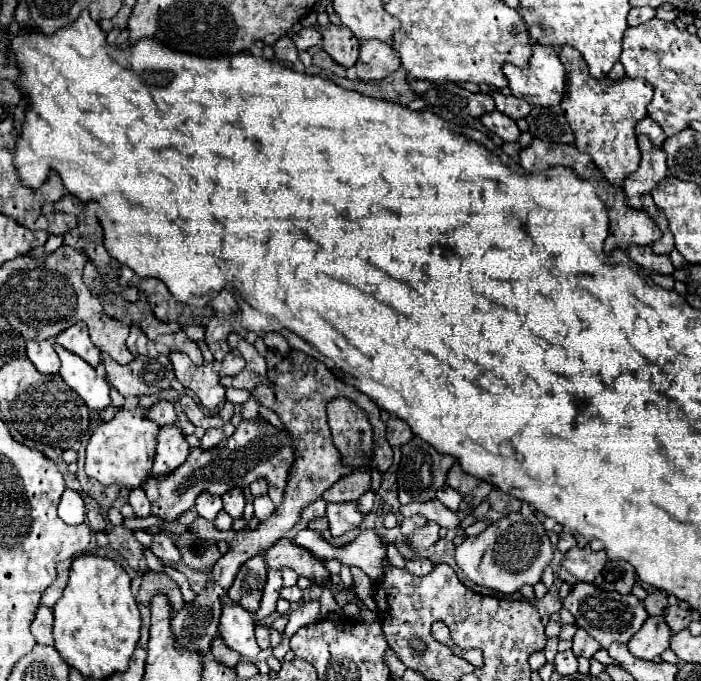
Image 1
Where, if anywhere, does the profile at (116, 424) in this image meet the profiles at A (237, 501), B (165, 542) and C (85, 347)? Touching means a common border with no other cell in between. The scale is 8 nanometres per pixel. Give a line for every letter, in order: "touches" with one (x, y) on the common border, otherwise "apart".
A: apart
B: apart
C: apart

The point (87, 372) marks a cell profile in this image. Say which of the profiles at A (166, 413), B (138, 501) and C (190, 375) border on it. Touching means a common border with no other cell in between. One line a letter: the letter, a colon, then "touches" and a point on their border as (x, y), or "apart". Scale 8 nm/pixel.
A: apart
B: apart
C: apart

